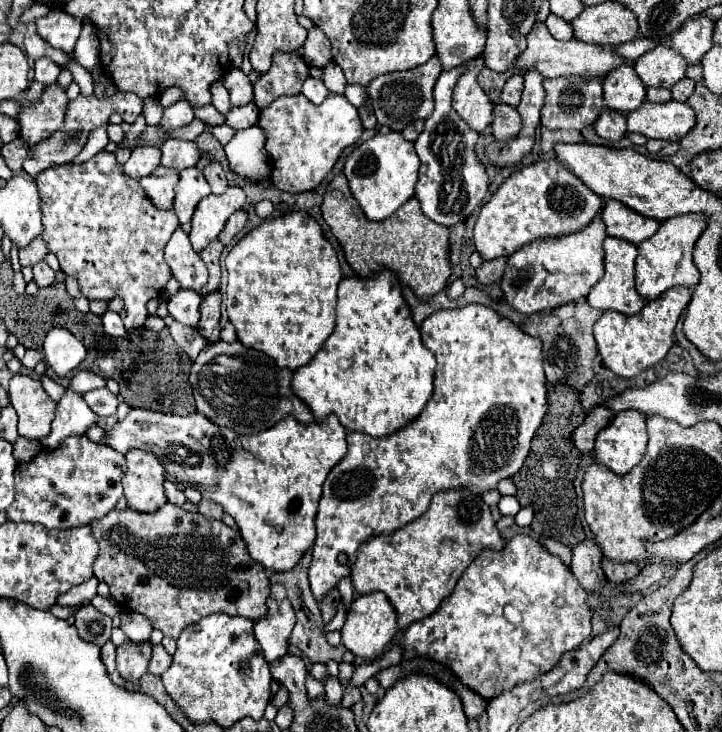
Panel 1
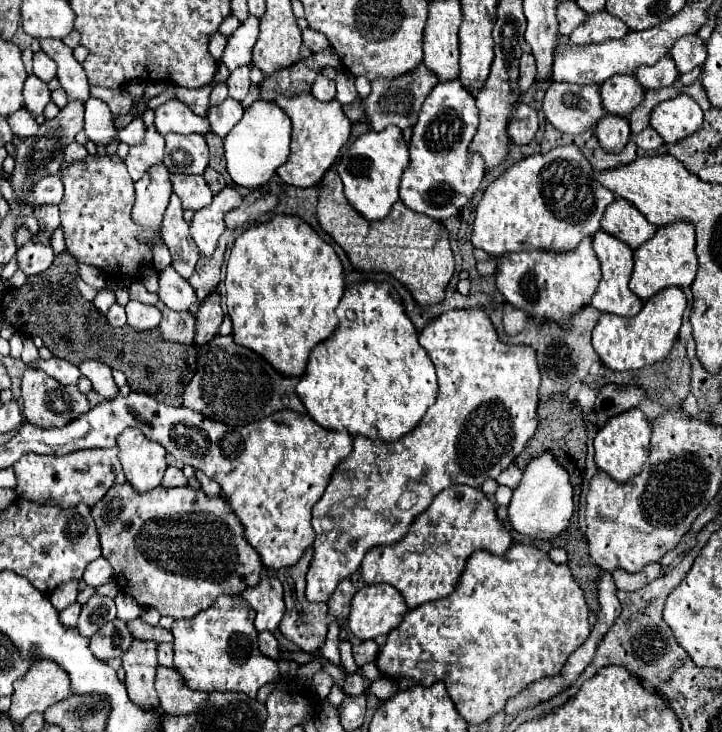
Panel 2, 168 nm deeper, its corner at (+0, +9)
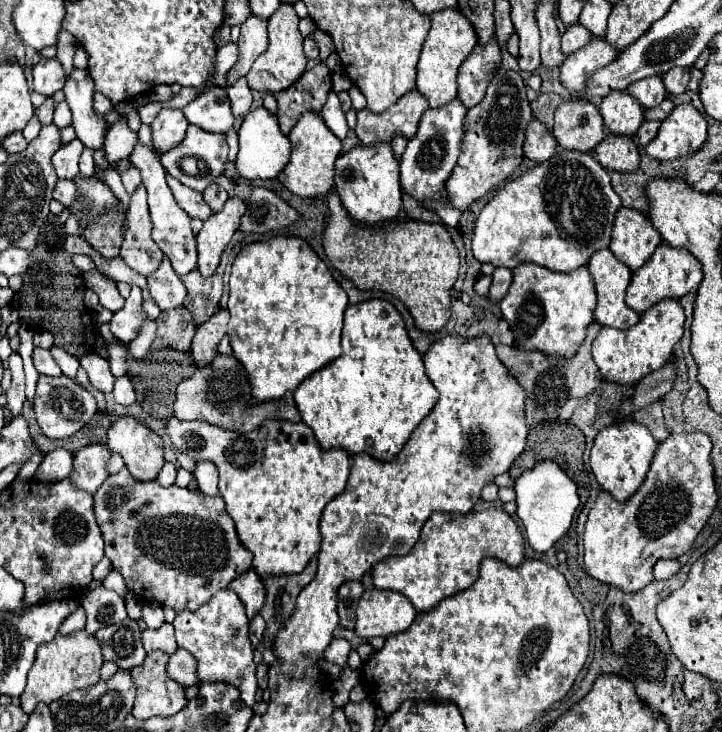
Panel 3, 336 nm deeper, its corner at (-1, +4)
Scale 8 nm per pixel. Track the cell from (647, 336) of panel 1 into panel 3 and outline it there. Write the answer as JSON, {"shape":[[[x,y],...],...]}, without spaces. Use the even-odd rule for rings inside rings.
{"shape":[[[666,298],[654,304],[640,316],[640,322],[628,330],[616,330],[604,326],[592,342],[592,356],[594,362],[608,382],[620,384],[636,384],[646,374],[658,370],[660,366],[672,360],[674,344],[680,342],[684,330],[684,308],[678,300]]]}

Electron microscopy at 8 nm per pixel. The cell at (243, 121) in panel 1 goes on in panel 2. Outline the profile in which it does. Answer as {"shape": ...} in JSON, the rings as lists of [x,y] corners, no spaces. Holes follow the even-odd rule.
{"shape":[[[227,97],[223,103],[219,105],[211,105],[207,107],[207,119],[211,123],[211,129],[215,135],[219,135],[221,139],[233,129],[235,123],[239,123],[243,117],[243,107],[239,101]]]}

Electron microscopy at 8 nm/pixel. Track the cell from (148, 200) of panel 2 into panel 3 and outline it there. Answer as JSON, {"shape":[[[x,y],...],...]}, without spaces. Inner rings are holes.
{"shape":[[[140,184],[130,198],[128,208],[128,238],[120,246],[120,258],[142,276],[150,276],[160,266],[164,254],[158,244],[150,238],[152,220],[148,212],[146,188]]]}

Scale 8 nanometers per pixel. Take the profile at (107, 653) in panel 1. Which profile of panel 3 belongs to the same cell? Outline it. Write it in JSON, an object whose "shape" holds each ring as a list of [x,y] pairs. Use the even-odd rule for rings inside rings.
{"shape":[[[126,618],[120,624],[112,624],[96,632],[96,640],[102,648],[104,660],[116,662],[122,670],[130,670],[144,662],[146,650],[142,646],[140,628],[134,620]]]}

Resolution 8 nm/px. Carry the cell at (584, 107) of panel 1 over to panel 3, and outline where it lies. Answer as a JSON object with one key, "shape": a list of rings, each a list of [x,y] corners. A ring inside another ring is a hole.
{"shape":[[[580,98],[562,102],[554,114],[552,134],[562,148],[588,152],[606,136],[600,110]]]}

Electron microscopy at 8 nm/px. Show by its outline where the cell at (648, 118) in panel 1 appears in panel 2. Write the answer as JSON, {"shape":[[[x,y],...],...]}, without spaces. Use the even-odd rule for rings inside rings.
{"shape":[[[689,95],[659,103],[651,113],[651,127],[665,143],[677,143],[703,125],[703,111]]]}

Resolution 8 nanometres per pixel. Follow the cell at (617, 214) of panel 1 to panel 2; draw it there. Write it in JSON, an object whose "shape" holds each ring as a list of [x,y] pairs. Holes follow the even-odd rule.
{"shape":[[[615,199],[615,203],[607,207],[601,225],[603,231],[615,235],[631,249],[637,249],[639,245],[649,241],[657,231],[657,227],[647,223],[647,219],[625,199]]]}

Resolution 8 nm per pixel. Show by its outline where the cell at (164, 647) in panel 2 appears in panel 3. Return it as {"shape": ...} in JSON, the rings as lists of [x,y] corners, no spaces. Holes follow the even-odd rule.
{"shape":[[[178,648],[166,666],[166,672],[172,680],[176,680],[182,686],[194,686],[196,680],[196,660],[190,652],[184,652],[184,648]]]}

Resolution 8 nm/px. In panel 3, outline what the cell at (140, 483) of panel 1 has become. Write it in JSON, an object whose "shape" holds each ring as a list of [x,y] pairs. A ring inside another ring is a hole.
{"shape":[[[134,418],[116,420],[106,446],[124,458],[128,472],[140,482],[156,480],[164,466],[160,436]]]}

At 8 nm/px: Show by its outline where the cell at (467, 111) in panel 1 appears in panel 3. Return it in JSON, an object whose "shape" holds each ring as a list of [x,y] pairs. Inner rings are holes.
{"shape":[[[492,36],[492,40],[486,44],[478,42],[474,46],[458,70],[458,98],[464,102],[464,106],[472,108],[482,100],[486,86],[496,74],[500,62],[502,54],[496,36]]]}

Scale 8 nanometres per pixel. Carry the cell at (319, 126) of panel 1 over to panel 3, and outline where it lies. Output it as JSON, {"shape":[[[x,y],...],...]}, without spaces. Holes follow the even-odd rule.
{"shape":[[[304,112],[288,136],[292,140],[292,156],[282,174],[278,176],[280,182],[292,194],[302,198],[324,196],[334,186],[334,162],[340,156],[342,140],[330,128],[326,128],[326,122],[318,112]],[[312,136],[314,142],[308,142]]]}

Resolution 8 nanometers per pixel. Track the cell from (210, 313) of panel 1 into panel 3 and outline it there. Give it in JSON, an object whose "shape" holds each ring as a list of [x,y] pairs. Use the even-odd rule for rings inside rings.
{"shape":[[[220,308],[214,316],[210,316],[204,324],[200,324],[196,328],[196,334],[192,340],[192,350],[190,350],[196,366],[204,366],[214,360],[214,356],[218,354],[218,344],[220,344],[222,336],[226,334],[228,320],[230,320],[228,312],[224,308]]]}

